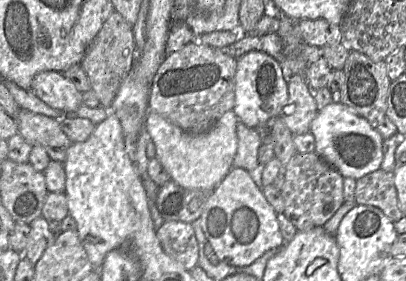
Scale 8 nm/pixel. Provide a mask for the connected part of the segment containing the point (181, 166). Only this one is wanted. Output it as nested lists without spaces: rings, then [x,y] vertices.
[[[230,110],[224,113],[206,132],[185,134],[159,114],[147,112],[144,129],[154,143],[156,149],[154,158],[159,161],[170,180],[185,189],[210,193],[232,168],[237,151],[237,123],[236,115]]]

